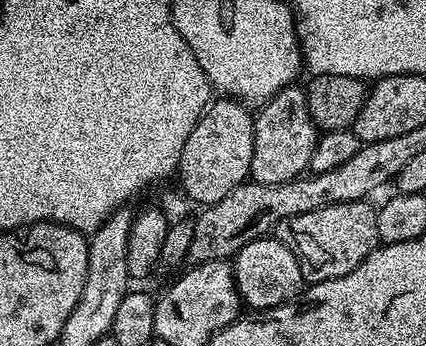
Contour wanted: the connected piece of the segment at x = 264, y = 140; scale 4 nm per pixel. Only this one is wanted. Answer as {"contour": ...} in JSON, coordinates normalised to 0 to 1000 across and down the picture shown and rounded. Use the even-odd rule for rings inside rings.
{"contour":[[[702,246],[660,257],[615,301],[606,321],[596,335],[599,393],[587,514],[622,535],[650,535],[704,514],[728,486],[735,431],[751,396],[751,382],[725,338],[718,260]]]}

